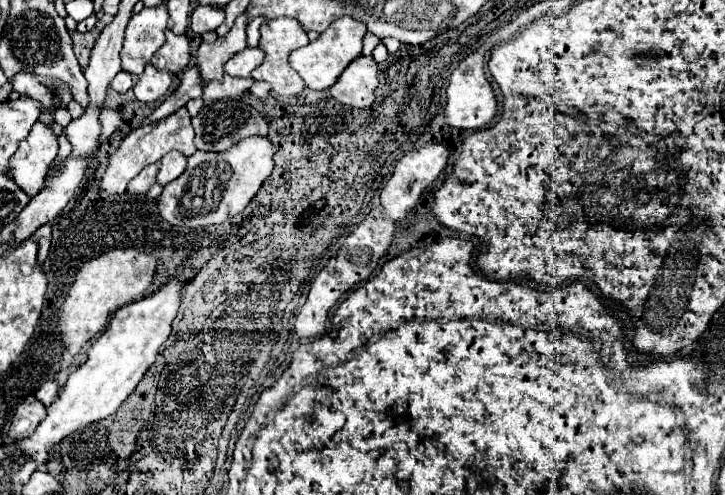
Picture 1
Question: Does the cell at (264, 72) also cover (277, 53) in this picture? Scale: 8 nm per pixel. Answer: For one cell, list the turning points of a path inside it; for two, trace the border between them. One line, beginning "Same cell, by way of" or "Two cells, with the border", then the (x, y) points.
Same cell, by way of (269, 63)

